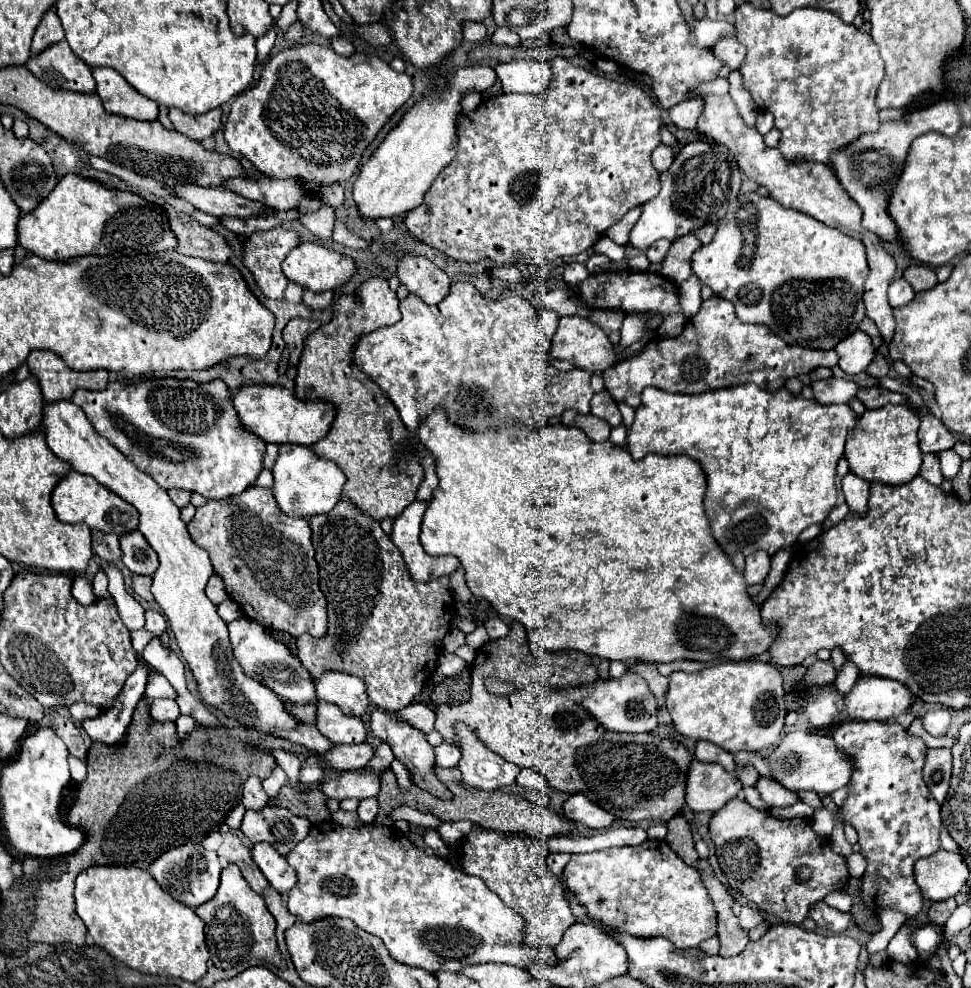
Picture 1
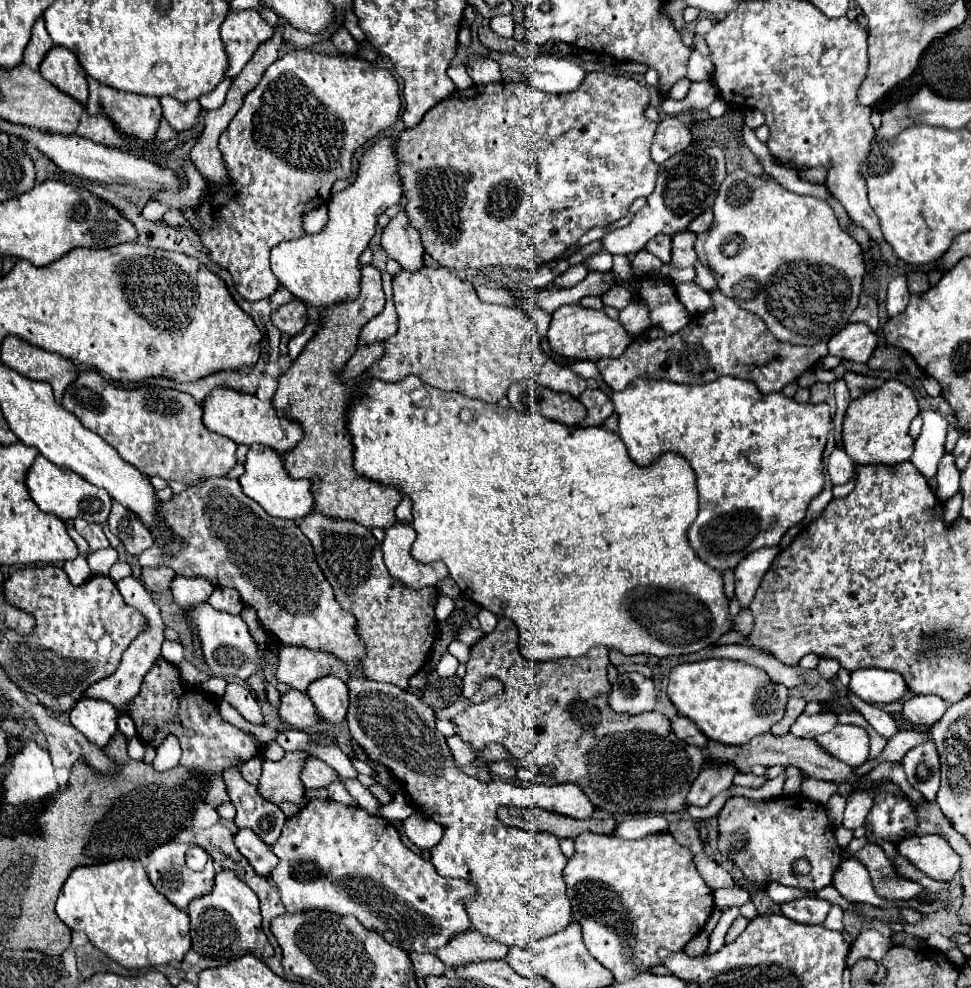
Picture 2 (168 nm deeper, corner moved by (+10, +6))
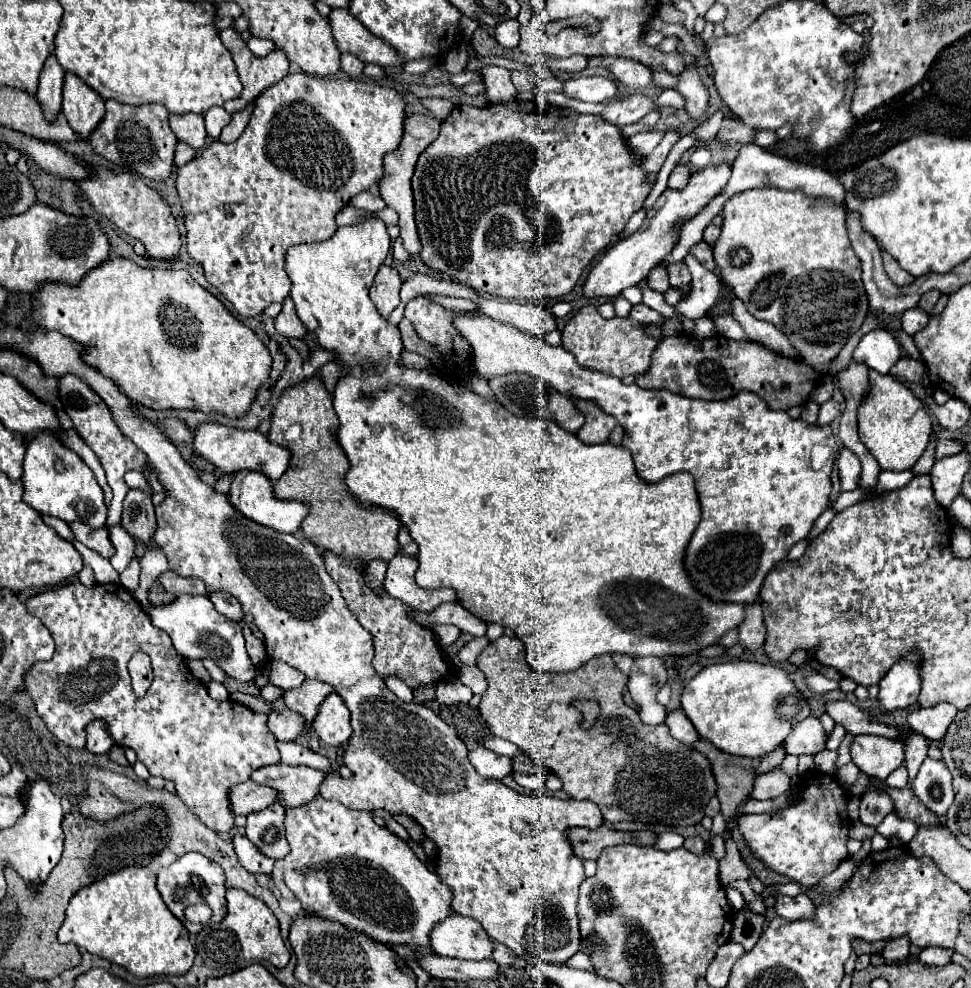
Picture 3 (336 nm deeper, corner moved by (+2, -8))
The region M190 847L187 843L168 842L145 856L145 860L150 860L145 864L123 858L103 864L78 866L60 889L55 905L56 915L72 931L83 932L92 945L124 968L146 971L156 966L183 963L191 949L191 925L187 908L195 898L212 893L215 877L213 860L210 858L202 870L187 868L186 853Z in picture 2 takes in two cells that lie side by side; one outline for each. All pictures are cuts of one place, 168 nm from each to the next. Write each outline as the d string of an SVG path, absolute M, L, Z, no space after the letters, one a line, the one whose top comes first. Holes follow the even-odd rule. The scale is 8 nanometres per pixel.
M176 841L168 842L160 847L152 850L150 855L145 856L147 876L152 882L152 885L160 894L172 902L172 905L177 906L180 910L187 911L187 908L192 900L211 894L214 887L215 870L210 858L206 862L206 866L202 870L191 870L187 868L186 853L191 846L187 843Z
M129 858L78 866L64 881L55 905L56 915L72 931L83 932L92 945L124 968L140 971L183 963L188 950L191 949L190 916L187 911L172 905L172 902L154 888L145 867L144 862Z

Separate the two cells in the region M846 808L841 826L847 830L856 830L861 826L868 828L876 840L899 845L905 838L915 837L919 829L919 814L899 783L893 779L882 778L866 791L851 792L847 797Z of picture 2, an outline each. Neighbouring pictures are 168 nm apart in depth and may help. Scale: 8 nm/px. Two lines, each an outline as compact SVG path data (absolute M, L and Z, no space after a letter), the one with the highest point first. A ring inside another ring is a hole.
M882 778L867 788L873 804L865 818L864 826L876 840L899 845L905 838L915 837L919 829L919 814L899 783Z
M867 791L851 792L847 800L841 826L853 831L864 826L865 818L869 814L869 807L872 806L873 801Z

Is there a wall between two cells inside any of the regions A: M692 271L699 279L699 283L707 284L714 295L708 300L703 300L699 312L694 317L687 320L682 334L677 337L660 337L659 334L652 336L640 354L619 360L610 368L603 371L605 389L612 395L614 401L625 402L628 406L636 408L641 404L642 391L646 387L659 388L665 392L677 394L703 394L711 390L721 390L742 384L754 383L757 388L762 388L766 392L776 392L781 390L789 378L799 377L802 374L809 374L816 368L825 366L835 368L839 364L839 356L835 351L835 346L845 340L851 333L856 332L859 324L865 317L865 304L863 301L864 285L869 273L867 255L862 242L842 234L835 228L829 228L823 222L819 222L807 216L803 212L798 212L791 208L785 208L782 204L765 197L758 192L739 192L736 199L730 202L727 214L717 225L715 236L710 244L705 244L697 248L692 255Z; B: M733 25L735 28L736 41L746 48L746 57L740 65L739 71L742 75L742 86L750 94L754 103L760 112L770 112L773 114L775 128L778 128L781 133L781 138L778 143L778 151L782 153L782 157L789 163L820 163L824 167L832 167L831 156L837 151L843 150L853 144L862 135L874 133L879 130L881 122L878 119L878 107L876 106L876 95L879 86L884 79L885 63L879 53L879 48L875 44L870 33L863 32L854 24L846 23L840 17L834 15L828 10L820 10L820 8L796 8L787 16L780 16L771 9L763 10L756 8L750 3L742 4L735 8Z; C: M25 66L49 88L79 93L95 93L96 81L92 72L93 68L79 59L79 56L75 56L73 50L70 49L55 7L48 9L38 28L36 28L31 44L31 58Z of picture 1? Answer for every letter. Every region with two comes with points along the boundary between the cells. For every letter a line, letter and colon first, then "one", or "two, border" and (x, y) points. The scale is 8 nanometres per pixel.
A: two, border (714, 295), (727, 299), (742, 321), (763, 324), (788, 344), (834, 349)
B: one
C: two, border (64, 39), (47, 48), (31, 56)

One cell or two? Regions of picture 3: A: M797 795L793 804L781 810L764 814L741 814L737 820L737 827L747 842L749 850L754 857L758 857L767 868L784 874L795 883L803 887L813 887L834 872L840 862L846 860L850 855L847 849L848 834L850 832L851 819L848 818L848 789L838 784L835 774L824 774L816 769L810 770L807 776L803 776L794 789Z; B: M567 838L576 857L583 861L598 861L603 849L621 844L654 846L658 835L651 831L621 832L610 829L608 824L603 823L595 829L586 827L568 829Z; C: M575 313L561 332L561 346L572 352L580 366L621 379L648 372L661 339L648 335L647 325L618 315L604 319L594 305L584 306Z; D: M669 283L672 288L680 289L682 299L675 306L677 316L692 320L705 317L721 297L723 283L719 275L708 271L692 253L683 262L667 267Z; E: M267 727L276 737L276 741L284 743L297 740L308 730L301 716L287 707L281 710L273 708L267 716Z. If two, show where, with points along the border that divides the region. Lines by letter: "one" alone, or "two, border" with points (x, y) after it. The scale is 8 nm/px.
A: one
B: one
C: one
D: two, border (683, 262), (690, 274), (691, 287), (690, 293), (682, 299)
E: one

